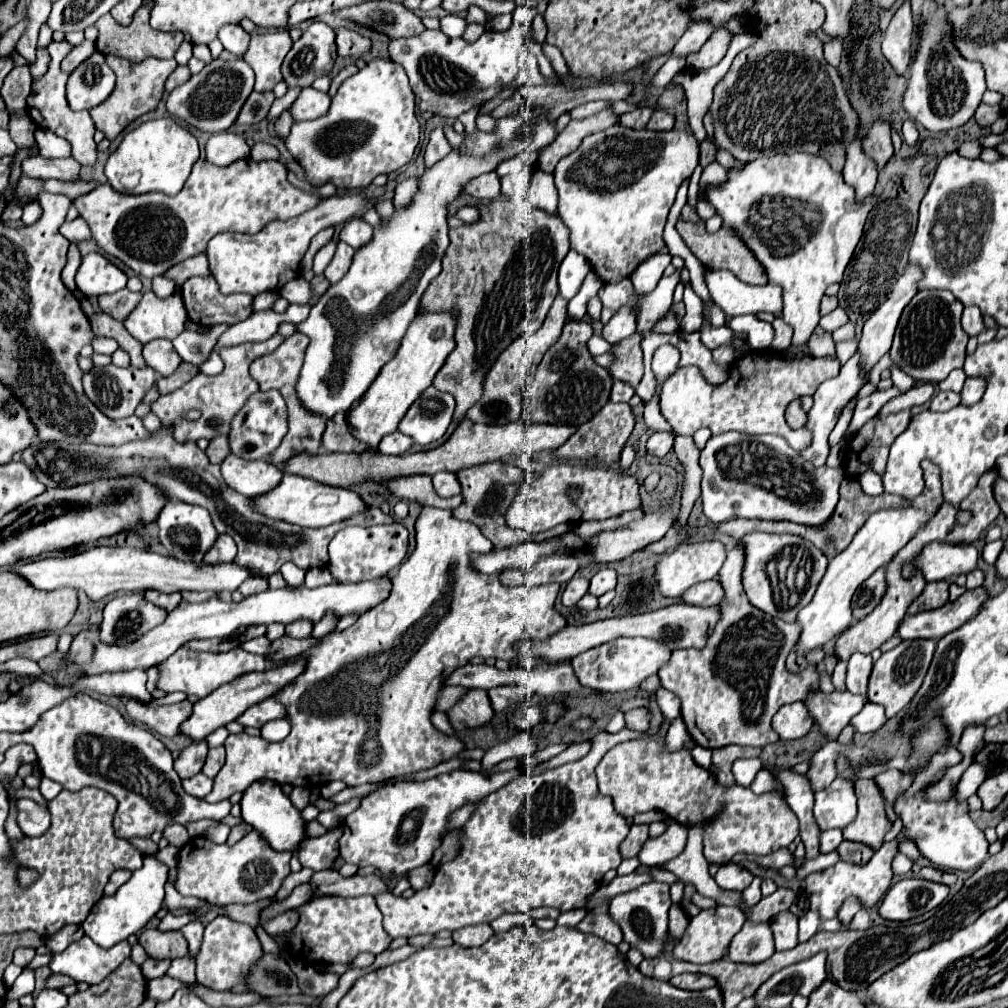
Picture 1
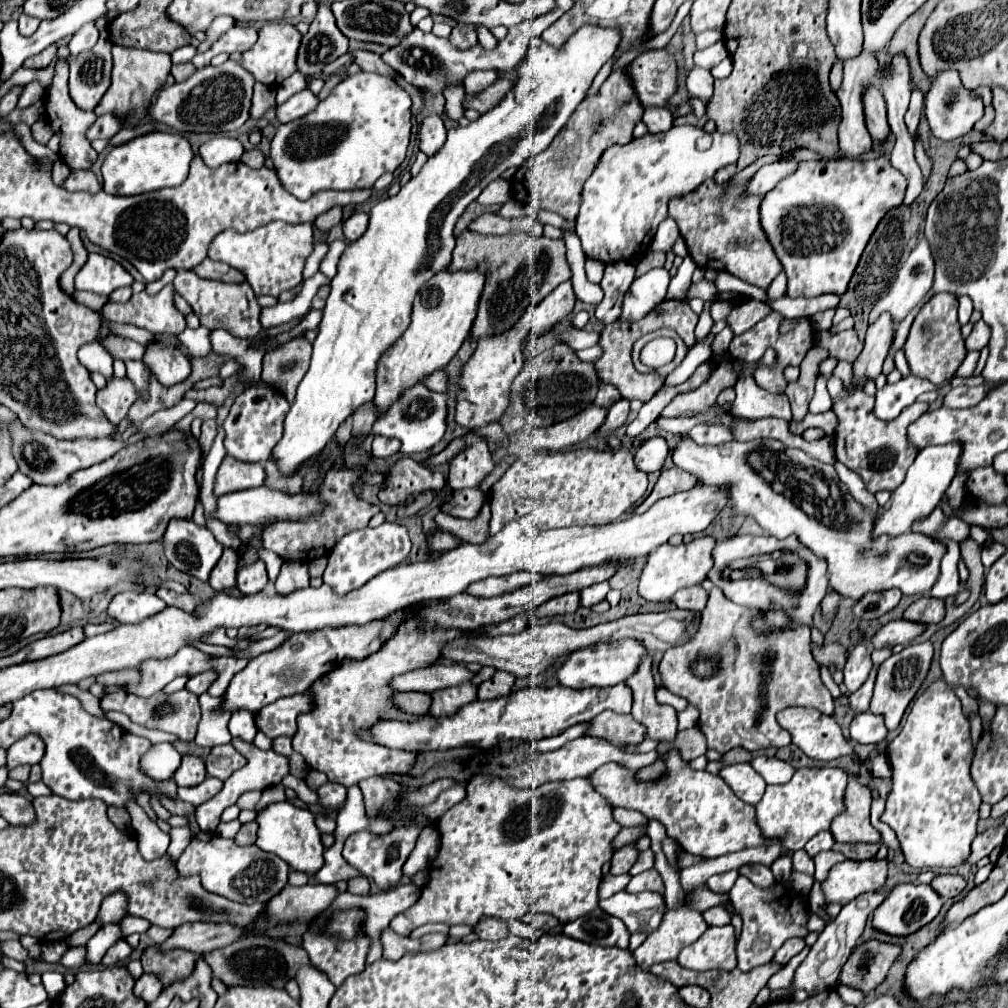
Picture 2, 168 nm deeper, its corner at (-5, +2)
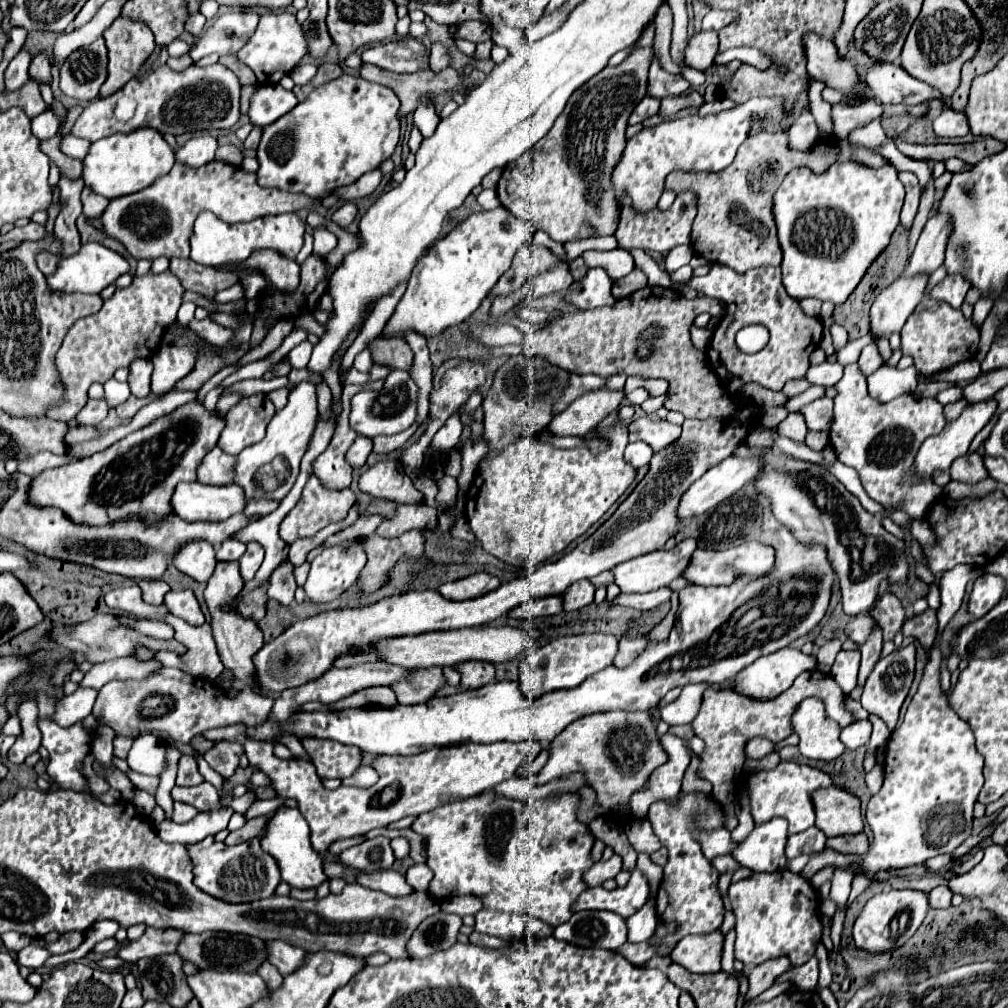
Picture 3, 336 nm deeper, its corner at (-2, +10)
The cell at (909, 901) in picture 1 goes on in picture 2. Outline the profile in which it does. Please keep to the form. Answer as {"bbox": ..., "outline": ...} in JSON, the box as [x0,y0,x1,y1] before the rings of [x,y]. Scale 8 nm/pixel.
{"bbox":[872,883,942,937],"outline":[[[902,883],[892,889],[892,893],[884,899],[884,903],[874,911],[872,927],[880,933],[888,933],[894,937],[906,937],[928,925],[938,911],[942,909],[942,899],[930,885],[914,885],[914,883]]]}

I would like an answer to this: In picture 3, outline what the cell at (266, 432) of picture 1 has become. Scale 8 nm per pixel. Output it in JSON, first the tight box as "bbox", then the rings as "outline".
{"bbox":[219,393,275,455],"outline":[[[265,393],[243,397],[225,415],[225,429],[219,437],[219,447],[229,455],[239,455],[247,445],[265,437],[265,429],[275,415],[275,405]]]}

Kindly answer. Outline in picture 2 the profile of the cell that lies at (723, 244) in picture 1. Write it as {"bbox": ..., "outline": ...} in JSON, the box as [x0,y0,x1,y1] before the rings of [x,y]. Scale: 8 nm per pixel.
{"bbox":[668,179,782,289],"outline":[[[706,179],[692,193],[670,199],[668,215],[678,223],[688,253],[700,269],[728,271],[750,285],[768,289],[770,281],[782,271],[782,263],[760,225],[760,203],[764,195],[746,195],[746,185],[748,181],[730,185]]]}

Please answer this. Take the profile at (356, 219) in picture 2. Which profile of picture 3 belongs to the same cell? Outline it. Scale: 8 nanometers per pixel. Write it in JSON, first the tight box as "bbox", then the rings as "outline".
{"bbox":[333,203,357,227],"outline":[[[343,203],[335,213],[333,213],[333,221],[339,225],[339,227],[347,227],[357,215],[357,207],[353,203]]]}

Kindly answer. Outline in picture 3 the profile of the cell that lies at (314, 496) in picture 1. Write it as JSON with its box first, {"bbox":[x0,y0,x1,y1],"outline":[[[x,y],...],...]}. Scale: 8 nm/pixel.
{"bbox":[171,483,247,521],"outline":[[[179,483],[171,505],[175,515],[185,521],[225,521],[235,513],[243,513],[247,497],[239,485],[209,487],[201,483]]]}

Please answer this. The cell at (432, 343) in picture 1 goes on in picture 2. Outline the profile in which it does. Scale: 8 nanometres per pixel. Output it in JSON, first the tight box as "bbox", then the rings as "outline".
{"bbox":[374,263,486,415],"outline":[[[480,263],[472,271],[444,269],[442,273],[436,273],[426,285],[422,285],[420,293],[414,299],[412,317],[406,333],[402,333],[402,339],[390,345],[390,349],[386,349],[386,353],[382,353],[378,361],[374,403],[380,415],[400,397],[404,389],[420,383],[420,379],[430,375],[432,371],[444,369],[446,363],[456,355],[464,339],[470,335],[472,323],[476,319],[486,271],[486,263]]]}

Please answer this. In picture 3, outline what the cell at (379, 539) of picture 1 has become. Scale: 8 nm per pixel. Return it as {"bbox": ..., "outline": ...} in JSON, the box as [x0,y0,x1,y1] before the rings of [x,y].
{"bbox":[305,539,367,603],"outline":[[[349,539],[325,549],[311,561],[311,571],[305,583],[305,593],[311,603],[327,603],[337,595],[347,591],[359,577],[361,569],[367,565],[367,553],[363,549],[363,539]]]}

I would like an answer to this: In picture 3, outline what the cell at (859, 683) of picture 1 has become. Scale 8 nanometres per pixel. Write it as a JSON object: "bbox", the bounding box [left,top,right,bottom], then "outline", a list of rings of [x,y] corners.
{"bbox":[831,649,861,693],"outline":[[[859,649],[855,651],[839,651],[833,667],[831,667],[831,677],[839,683],[839,687],[845,693],[851,693],[851,689],[857,685],[857,671],[859,671],[859,659],[861,653]]]}

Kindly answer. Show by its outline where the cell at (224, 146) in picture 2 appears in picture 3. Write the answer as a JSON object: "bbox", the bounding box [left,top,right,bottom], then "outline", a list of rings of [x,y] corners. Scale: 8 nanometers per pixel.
{"bbox":[177,135,219,167],"outline":[[[201,135],[201,137],[193,137],[189,139],[177,153],[177,161],[191,165],[191,167],[201,167],[205,163],[211,163],[215,159],[215,151],[217,151],[219,143],[213,135]]]}

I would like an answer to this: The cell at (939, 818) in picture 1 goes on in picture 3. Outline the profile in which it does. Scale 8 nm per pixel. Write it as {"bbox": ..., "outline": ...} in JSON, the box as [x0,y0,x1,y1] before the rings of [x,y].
{"bbox":[851,647,983,899],"outline":[[[933,647],[905,719],[885,745],[885,781],[865,813],[875,839],[865,855],[863,873],[853,879],[851,899],[861,895],[879,871],[923,865],[935,855],[955,851],[971,835],[973,805],[981,787],[983,757],[975,749],[967,721],[953,711],[941,689],[941,653]]]}

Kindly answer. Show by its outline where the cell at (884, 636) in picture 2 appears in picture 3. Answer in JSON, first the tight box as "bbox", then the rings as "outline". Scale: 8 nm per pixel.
{"bbox":[845,615,879,645],"outline":[[[857,615],[857,617],[847,625],[845,633],[847,633],[849,639],[853,639],[857,645],[863,645],[877,627],[879,627],[879,625],[877,625],[877,621],[875,621],[873,617],[869,617],[869,615]]]}

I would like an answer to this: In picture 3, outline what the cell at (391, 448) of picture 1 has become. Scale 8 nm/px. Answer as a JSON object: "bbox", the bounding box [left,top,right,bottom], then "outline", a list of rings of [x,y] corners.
{"bbox":[347,435,373,469],"outline":[[[359,435],[359,437],[355,439],[355,443],[351,445],[349,453],[347,453],[347,459],[351,461],[353,469],[363,467],[363,463],[367,461],[367,455],[369,455],[371,451],[373,451],[373,439]]]}

